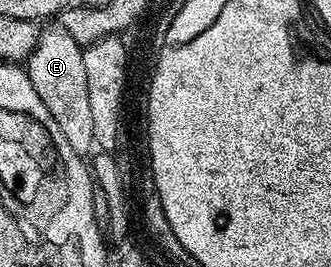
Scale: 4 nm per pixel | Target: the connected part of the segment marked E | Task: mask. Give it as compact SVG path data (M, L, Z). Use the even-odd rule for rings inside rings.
M43 29L36 48L24 63L24 69L32 80L32 88L36 88L36 96L44 100L44 108L48 108L48 113L52 115L52 120L56 120L60 132L64 132L64 140L68 140L72 152L86 156L95 149L95 144L92 136L92 111L88 100L88 75L84 73L82 51L83 47L72 40L66 30Z

